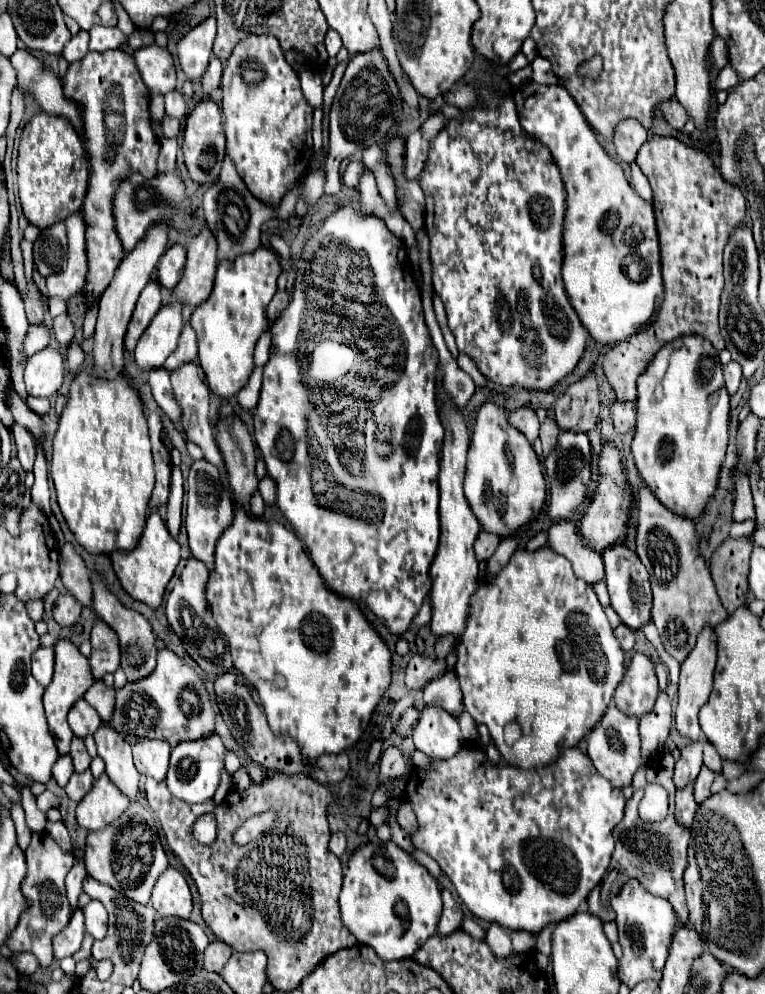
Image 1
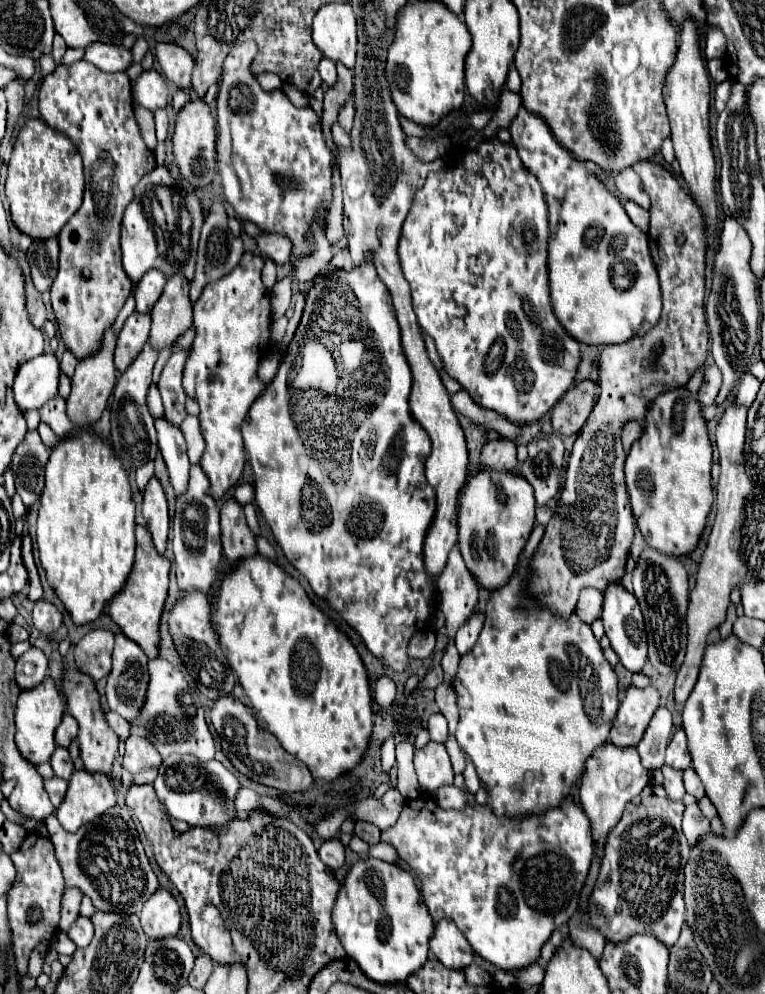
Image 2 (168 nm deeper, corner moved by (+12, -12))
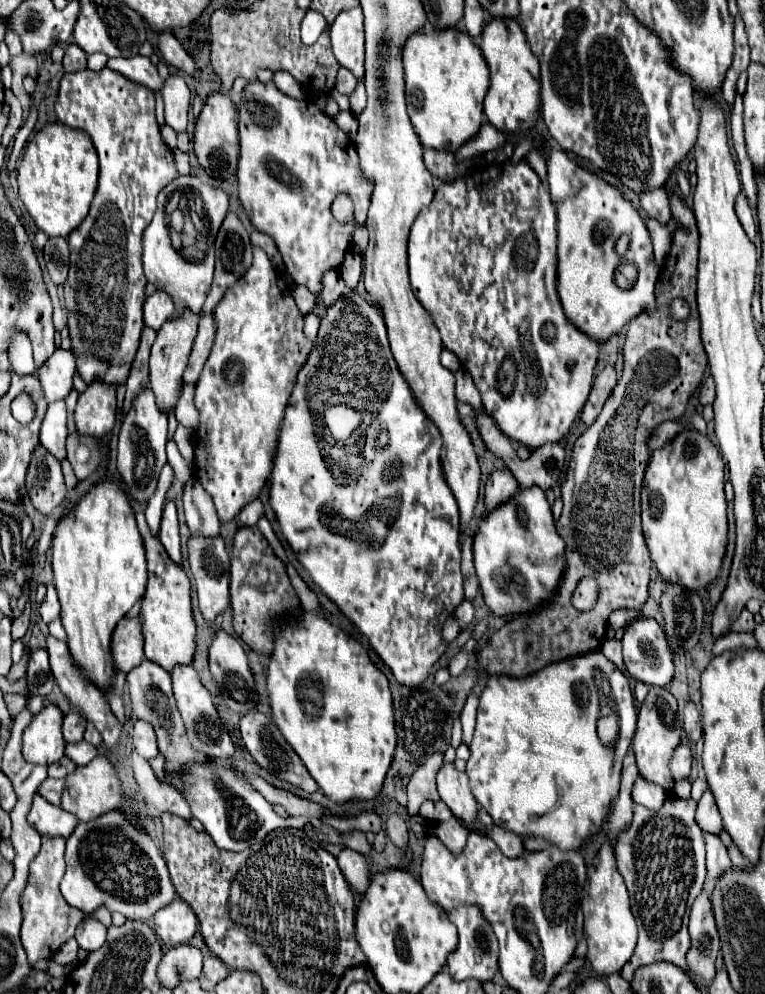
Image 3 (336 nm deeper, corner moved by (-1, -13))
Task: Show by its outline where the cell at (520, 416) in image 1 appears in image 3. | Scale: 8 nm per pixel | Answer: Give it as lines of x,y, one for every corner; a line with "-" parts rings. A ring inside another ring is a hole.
495,469
487,483
485,483
485,503
487,511
491,511
495,505
501,505
503,501
509,501
519,489
519,481
509,469

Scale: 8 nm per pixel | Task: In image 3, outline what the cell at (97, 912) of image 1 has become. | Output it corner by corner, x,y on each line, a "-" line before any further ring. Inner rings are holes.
85,917
79,923
79,929
75,931
75,939
79,943
81,949
85,951
95,951
105,943
105,935
107,935
107,927
95,919

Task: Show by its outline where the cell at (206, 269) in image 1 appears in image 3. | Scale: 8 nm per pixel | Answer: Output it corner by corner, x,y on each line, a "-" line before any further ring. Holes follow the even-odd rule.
185,311
183,315
169,319
157,331
157,339
153,343
151,361
149,361
151,387
155,391
155,397
157,397
159,405
163,405
163,409
167,409
167,411
171,411
177,405
177,395
179,395
179,387
181,387
179,381
181,381
183,371
187,367
187,359
189,359
189,353
193,349
193,341
195,341
197,329
199,329
199,315
193,313
193,311

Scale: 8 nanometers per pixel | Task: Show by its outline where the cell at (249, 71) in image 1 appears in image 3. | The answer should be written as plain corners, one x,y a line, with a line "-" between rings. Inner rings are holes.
251,81
247,83
247,87
243,89
243,99
241,103
237,105
237,111
239,111
239,165
237,165
237,183
239,183
239,201
247,213
247,217
251,219
253,227
271,235
283,255
283,263
285,263
285,269
287,273
291,275
291,279
297,283
297,285
305,285
311,293
317,293
321,289
321,275
323,271
331,269
331,267
339,267
341,261
343,261
343,253
349,249
349,243
351,243
351,235
353,235
353,229
355,229
355,223
365,223
365,217
367,217
367,209
369,209
369,197
371,197
371,185
361,177
361,169
359,169
359,161
357,161
357,153
355,153
355,147
349,143
349,139
345,139
345,133
337,127
337,123
327,117
325,113
317,111
309,101
297,101
285,93
281,93
273,83
261,83
261,81
-
339,193
347,193
355,205
355,223
339,223
333,213
331,213
331,205
335,201
335,197

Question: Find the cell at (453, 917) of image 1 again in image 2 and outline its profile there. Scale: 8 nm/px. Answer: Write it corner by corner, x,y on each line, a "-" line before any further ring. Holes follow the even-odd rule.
446,920
436,926
434,938
430,940
430,950
442,964
446,964
446,968
464,970
474,960
474,950
470,948
466,936
462,936
462,932

